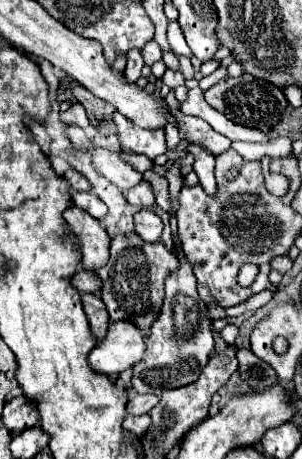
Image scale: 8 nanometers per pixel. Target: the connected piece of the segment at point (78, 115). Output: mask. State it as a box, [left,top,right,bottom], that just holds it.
[65,103,90,129]

